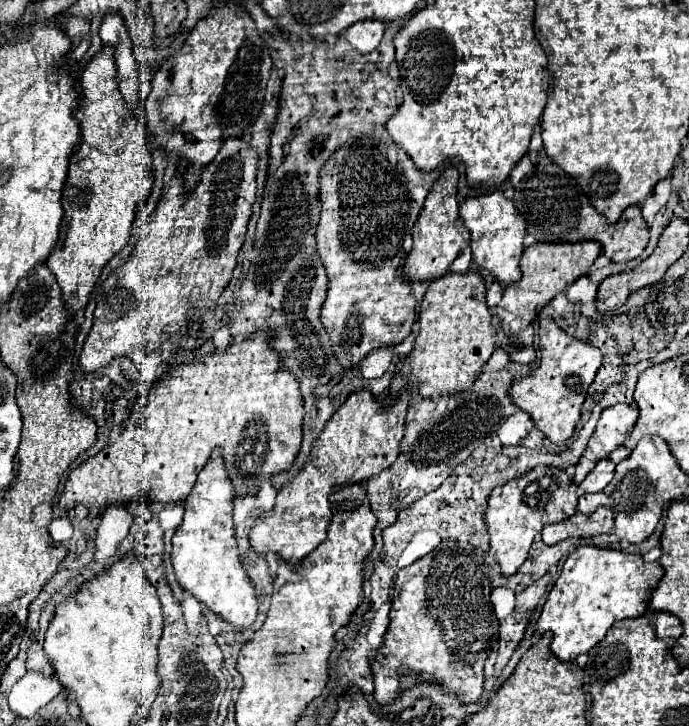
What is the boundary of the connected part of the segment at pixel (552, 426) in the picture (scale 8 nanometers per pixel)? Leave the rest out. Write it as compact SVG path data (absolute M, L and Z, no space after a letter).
M545 316L539 320L541 326L541 362L539 368L531 374L517 376L509 388L509 396L513 404L525 410L535 426L553 442L565 444L581 418L581 406L587 398L587 388L591 386L601 362L603 354L589 342L581 342L573 336L567 336L553 318Z

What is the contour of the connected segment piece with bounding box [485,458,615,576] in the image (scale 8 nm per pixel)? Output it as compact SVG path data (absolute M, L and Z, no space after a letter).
M609 458L597 462L595 470L581 482L575 484L565 470L555 466L535 466L527 474L509 480L505 486L495 488L489 494L489 506L485 512L485 522L491 536L491 554L499 560L501 572L511 576L519 570L519 566L527 560L529 548L533 544L535 534L543 530L545 524L565 520L577 512L577 500L583 494L593 494L603 490L615 472L615 464Z

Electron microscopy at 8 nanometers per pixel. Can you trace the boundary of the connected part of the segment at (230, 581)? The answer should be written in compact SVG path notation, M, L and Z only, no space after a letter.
M221 450L211 452L209 462L185 498L185 516L173 536L171 562L183 590L207 604L217 616L237 628L249 628L257 618L257 594L247 576L233 530L233 484L229 480Z

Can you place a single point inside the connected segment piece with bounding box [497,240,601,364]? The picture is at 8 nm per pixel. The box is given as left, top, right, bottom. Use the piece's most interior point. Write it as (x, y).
(548, 268)

